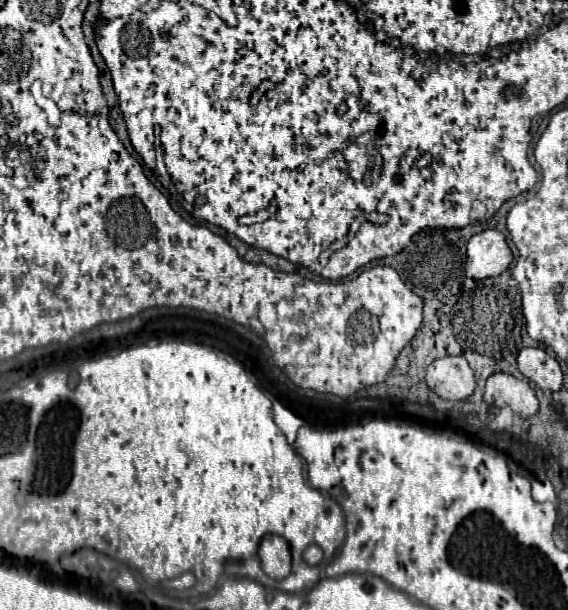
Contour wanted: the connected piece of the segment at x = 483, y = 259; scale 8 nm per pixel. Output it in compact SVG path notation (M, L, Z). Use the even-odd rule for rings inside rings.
M493 228L475 234L467 244L465 274L473 280L499 276L513 262L511 248L505 236Z

